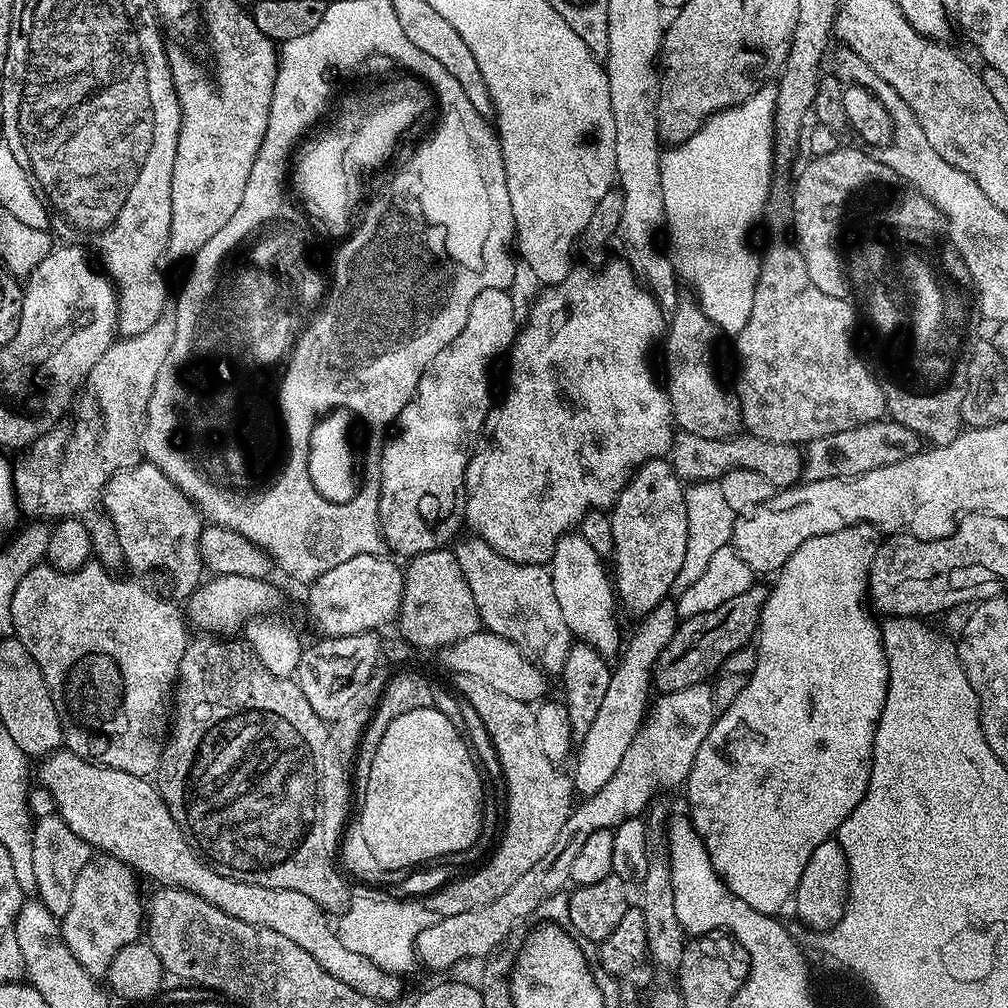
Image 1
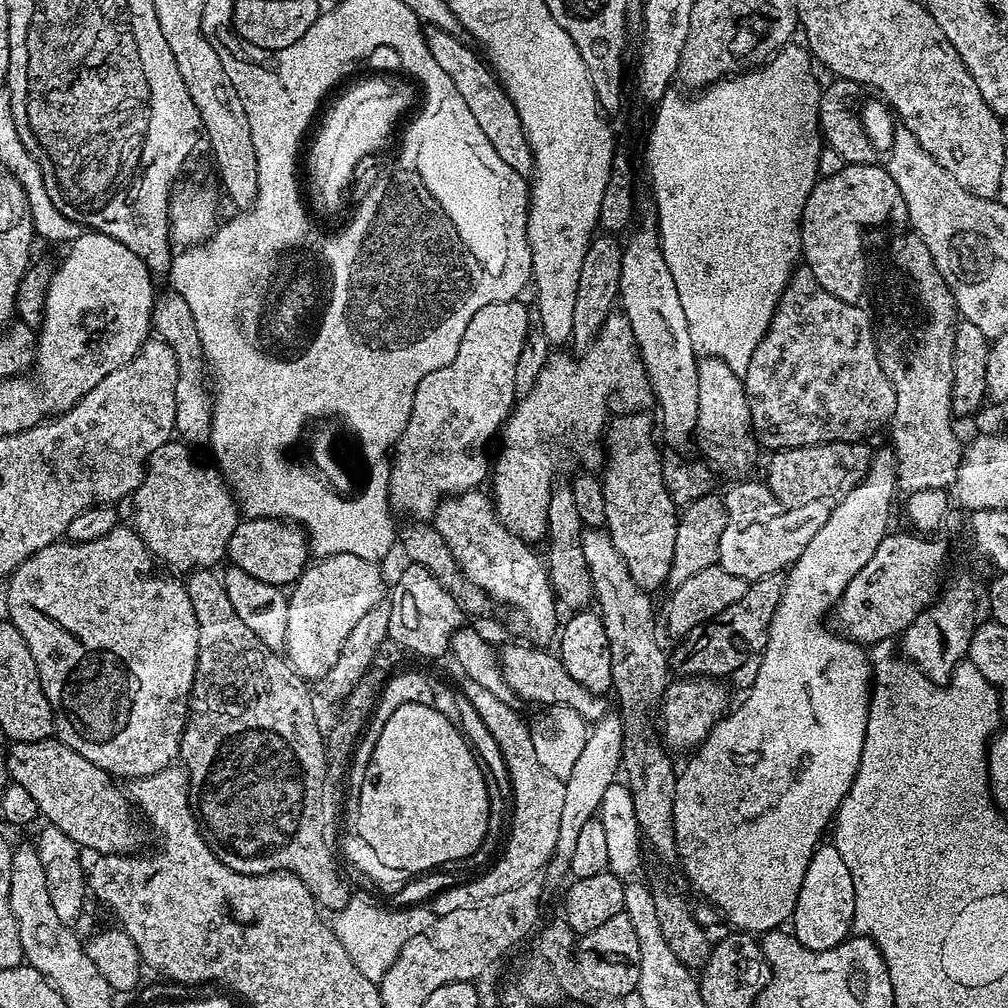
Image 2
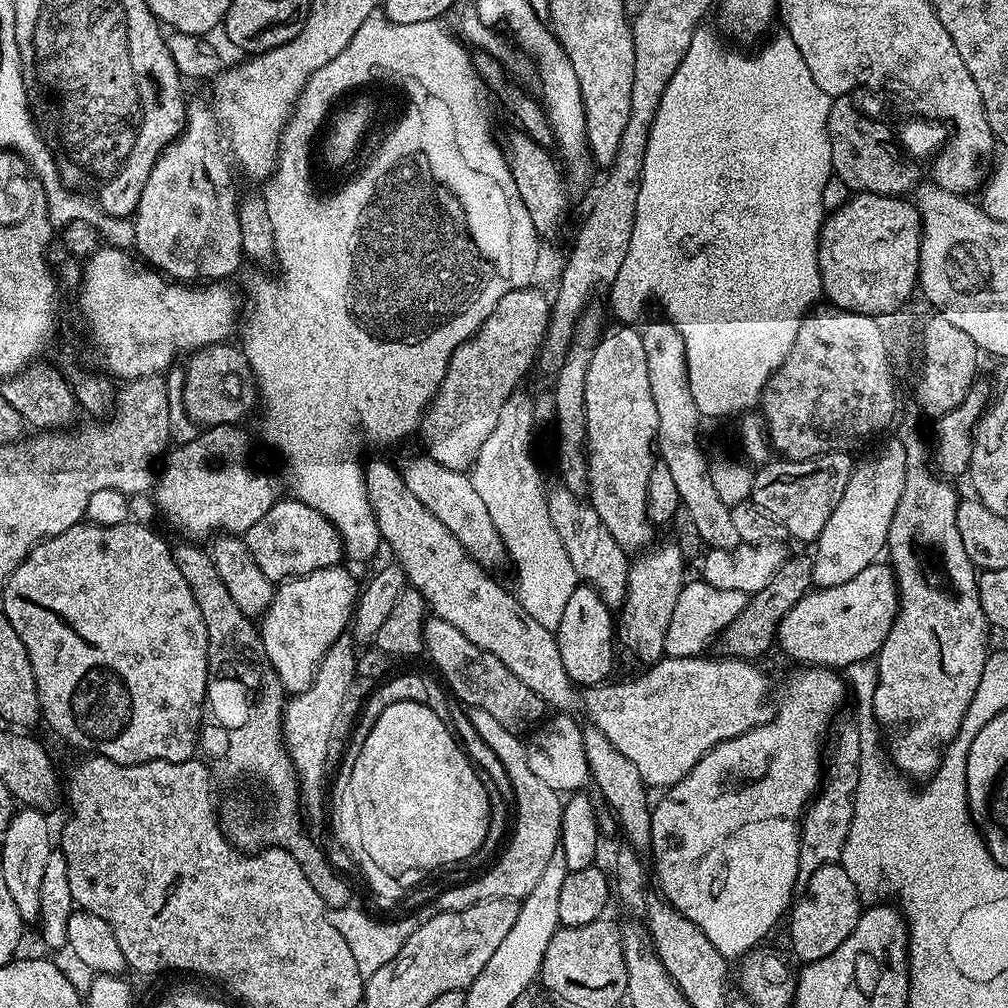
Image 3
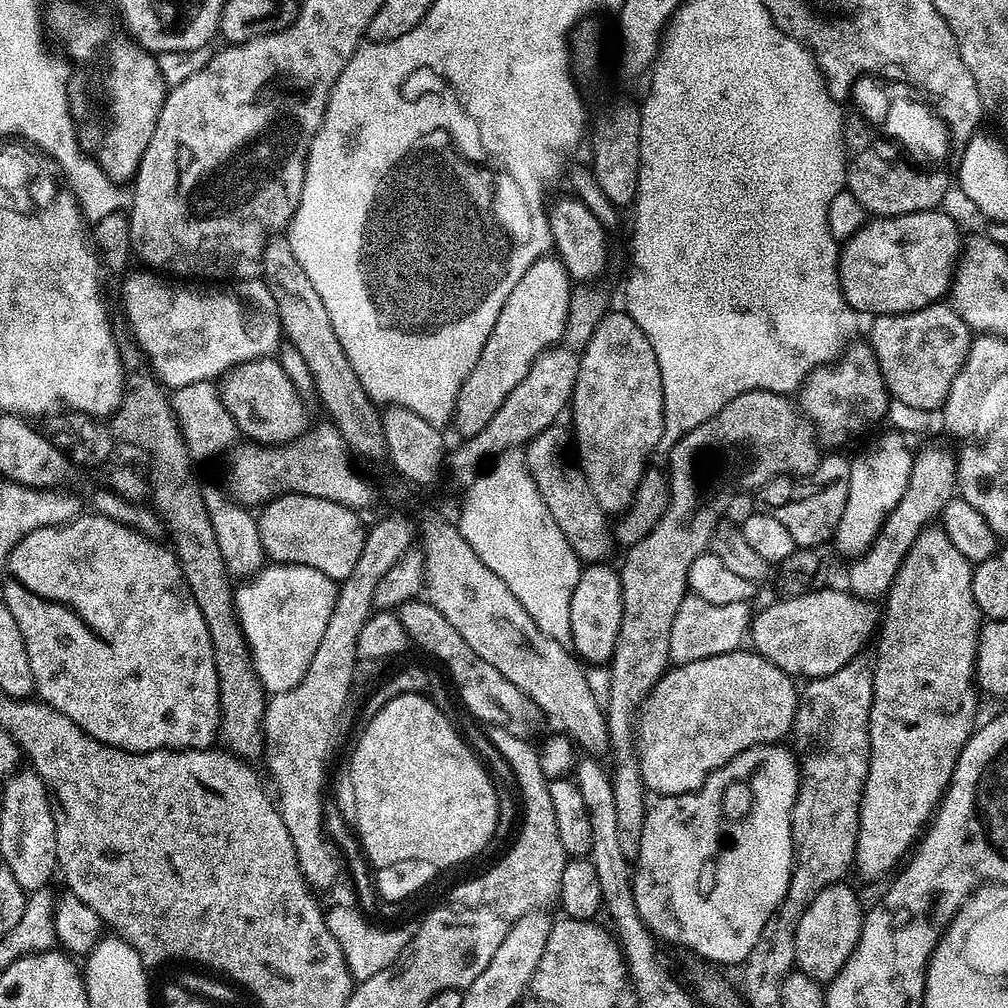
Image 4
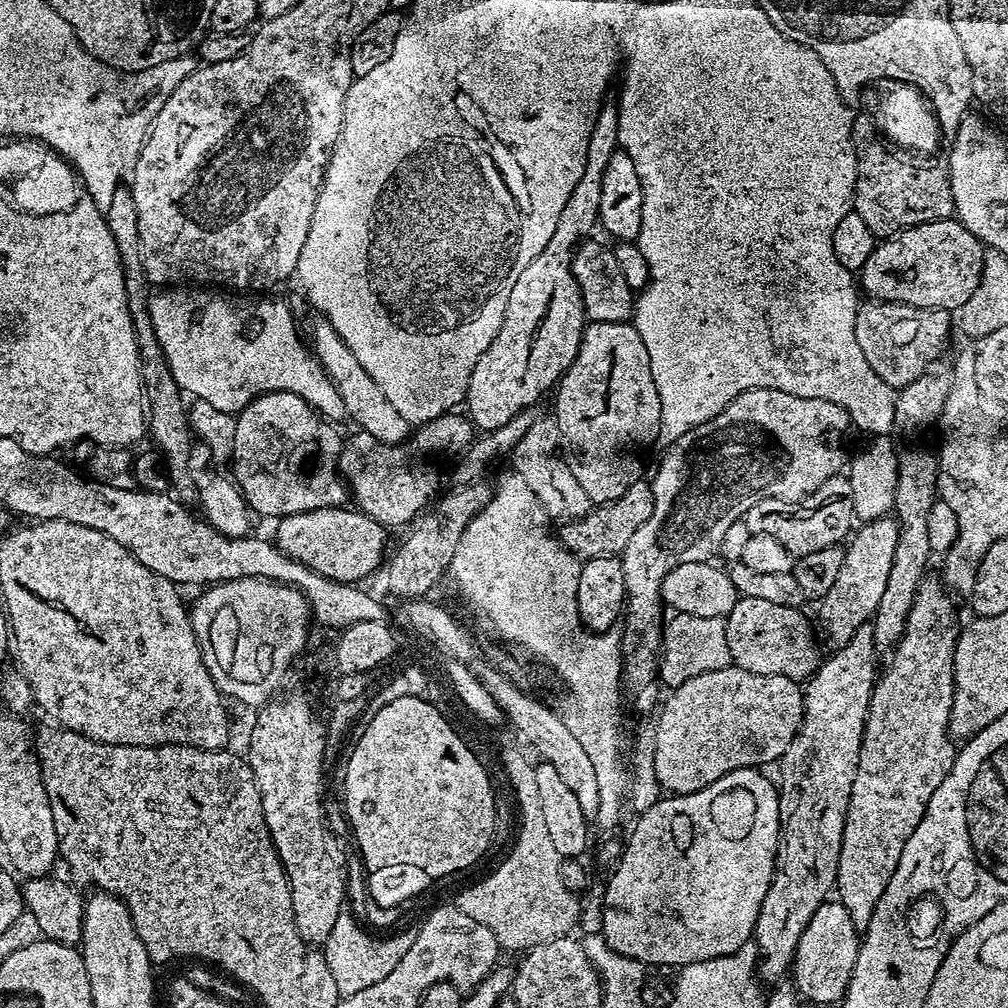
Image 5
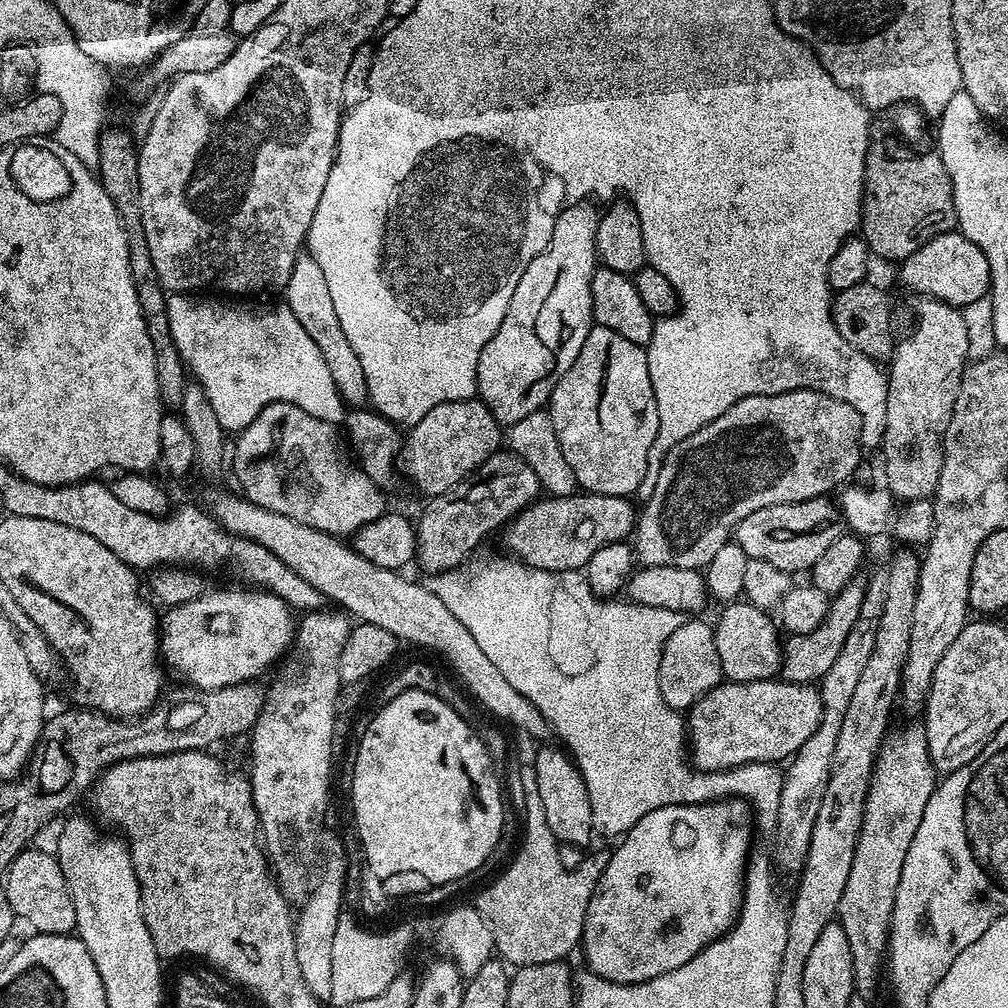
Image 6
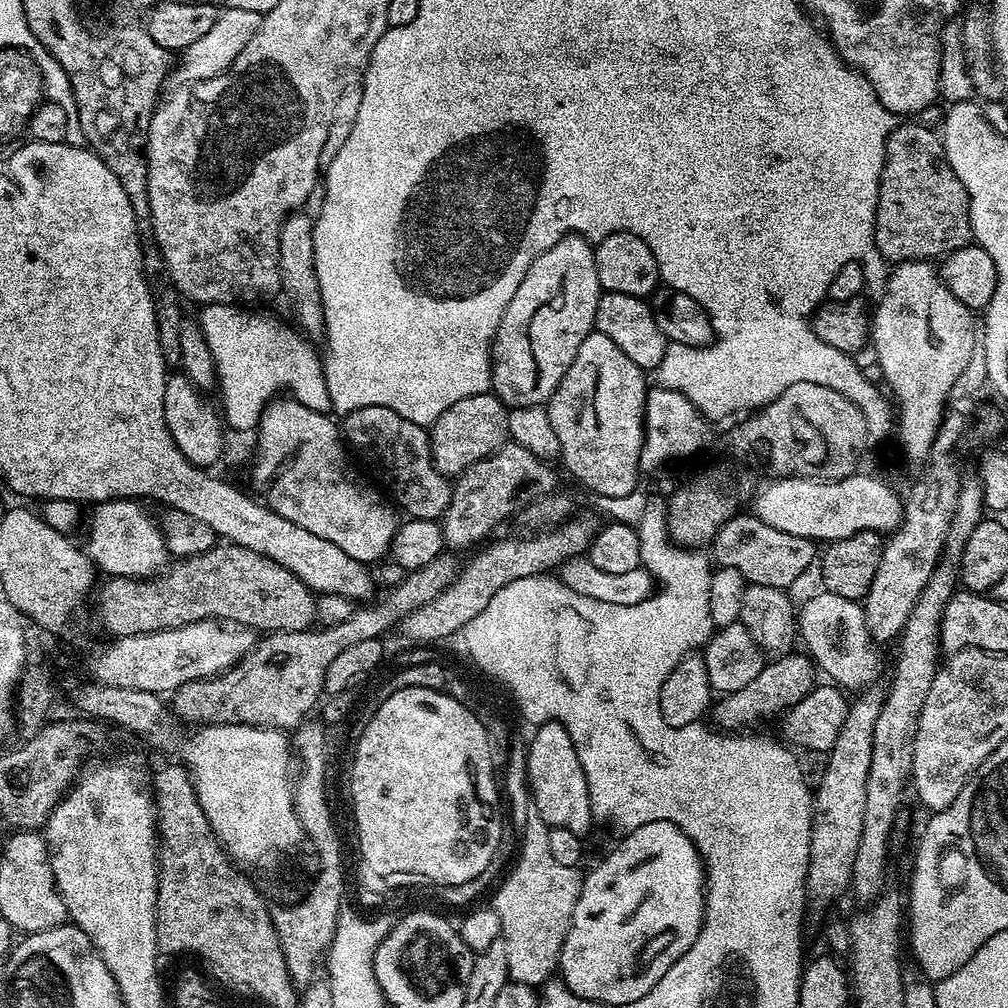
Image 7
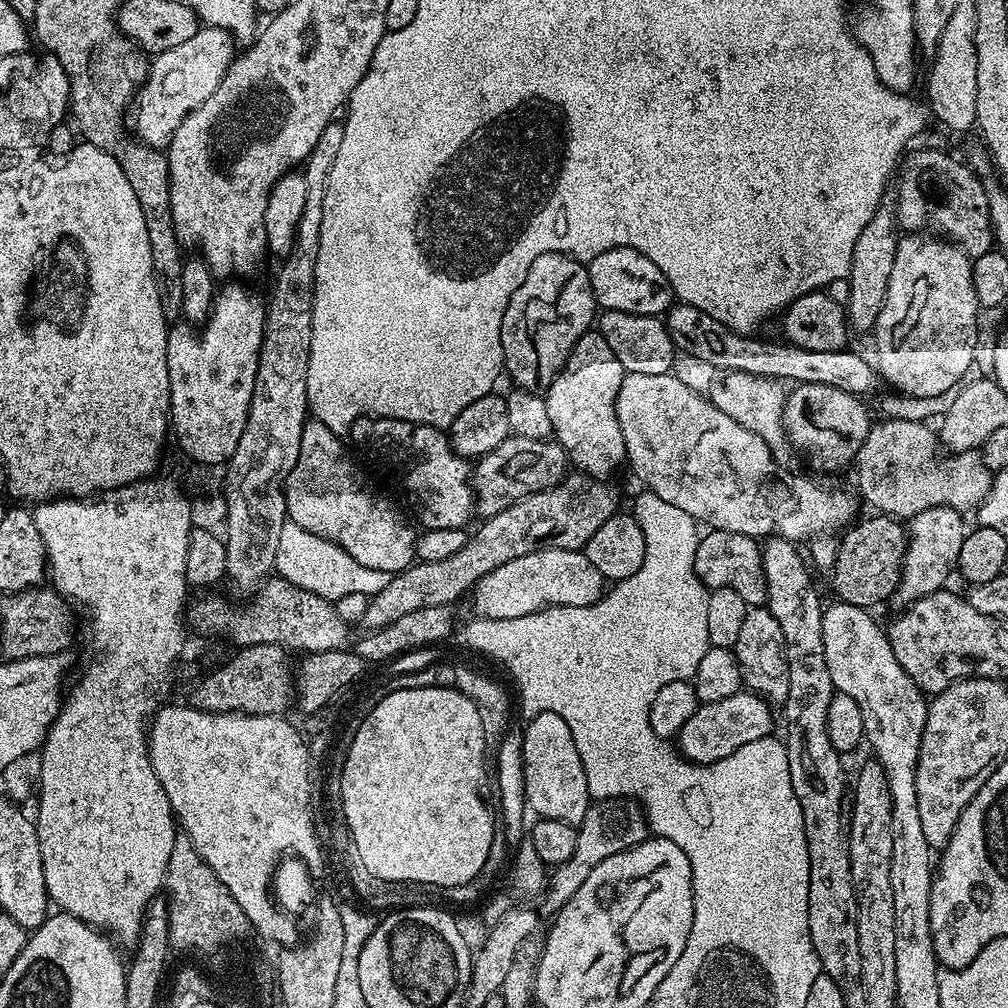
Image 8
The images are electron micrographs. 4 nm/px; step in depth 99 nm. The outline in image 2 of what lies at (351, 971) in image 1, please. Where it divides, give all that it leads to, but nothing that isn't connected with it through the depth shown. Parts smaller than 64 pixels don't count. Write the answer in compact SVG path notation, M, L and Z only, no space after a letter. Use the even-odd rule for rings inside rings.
M58 738L39 740L38 742L15 742L12 749L6 752L8 758L8 774L11 783L22 786L38 802L40 816L51 827L62 830L66 838L70 838L81 850L92 851L92 854L101 856L115 856L117 854L132 854L144 840L144 832L136 821L137 813L134 805L124 792L119 788L117 781L106 770L94 766L87 758L82 758L78 750L70 750Z

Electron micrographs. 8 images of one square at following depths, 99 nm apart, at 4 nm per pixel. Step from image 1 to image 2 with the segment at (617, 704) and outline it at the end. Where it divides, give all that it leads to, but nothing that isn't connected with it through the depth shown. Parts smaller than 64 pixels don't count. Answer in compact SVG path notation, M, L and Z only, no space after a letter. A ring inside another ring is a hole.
M606 714L600 720L595 721L591 725L585 745L582 749L582 754L578 757L578 762L574 765L574 770L570 772L568 779L565 779L564 789L565 805L562 806L561 825L558 828L558 840L555 843L555 852L552 855L551 861L546 869L547 875L565 876L570 873L570 858L575 851L575 843L578 842L579 831L586 826L586 822L592 820L600 809L602 798L607 792L611 791L617 783L616 775L619 777L622 772L624 763L624 722L619 715Z

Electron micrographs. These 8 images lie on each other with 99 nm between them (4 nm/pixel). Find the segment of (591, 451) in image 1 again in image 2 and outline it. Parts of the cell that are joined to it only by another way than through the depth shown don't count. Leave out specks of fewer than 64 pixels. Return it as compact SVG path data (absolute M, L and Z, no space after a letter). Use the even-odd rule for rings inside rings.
M612 314L601 326L594 341L587 347L580 361L571 360L568 356L549 355L544 369L538 374L531 388L517 399L509 417L502 425L504 449L500 457L495 457L490 468L490 499L496 506L496 517L518 538L529 542L543 541L548 534L547 507L550 506L554 477L557 475L556 460L552 451L556 444L577 444L584 448L606 432L606 421L609 419L608 403L617 400L625 413L647 409L649 400L653 399L652 386L648 383L648 372L640 360L640 348L636 344L634 330L623 314Z

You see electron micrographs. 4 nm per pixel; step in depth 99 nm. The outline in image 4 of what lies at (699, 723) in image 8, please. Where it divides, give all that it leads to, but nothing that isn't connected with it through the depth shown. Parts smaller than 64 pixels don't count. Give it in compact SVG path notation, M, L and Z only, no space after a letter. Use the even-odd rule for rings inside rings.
M932 444L921 452L917 451L912 458L906 494L902 494L898 506L894 506L894 510L880 527L880 533L876 535L874 543L849 563L852 565L848 568L847 591L869 602L875 601L875 596L887 597L888 588L894 582L914 538L918 538L922 529L933 523L934 516L939 517L943 513L946 502L950 502L957 492L956 452L943 448L940 444Z

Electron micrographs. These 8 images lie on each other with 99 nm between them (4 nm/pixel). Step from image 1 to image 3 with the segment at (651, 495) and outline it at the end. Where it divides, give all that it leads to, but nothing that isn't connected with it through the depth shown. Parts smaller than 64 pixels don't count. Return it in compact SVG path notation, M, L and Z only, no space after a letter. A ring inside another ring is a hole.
M632 326L609 327L601 336L586 371L586 440L590 503L606 522L606 530L629 554L653 543L654 525L648 519L646 490L654 463L658 409L650 394L650 370L646 366L643 335Z

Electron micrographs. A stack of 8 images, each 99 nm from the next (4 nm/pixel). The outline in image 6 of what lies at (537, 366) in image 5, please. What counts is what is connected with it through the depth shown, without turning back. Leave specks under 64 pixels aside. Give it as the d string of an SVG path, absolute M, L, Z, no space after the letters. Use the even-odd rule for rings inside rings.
M595 203L569 204L556 215L552 243L526 266L502 326L478 358L476 391L502 426L541 411L554 386L570 370L594 326L590 282L598 267Z

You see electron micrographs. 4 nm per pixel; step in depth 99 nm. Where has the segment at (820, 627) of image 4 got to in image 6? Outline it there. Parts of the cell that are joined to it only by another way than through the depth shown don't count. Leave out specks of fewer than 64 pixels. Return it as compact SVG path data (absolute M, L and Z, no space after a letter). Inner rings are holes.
M747 602L729 603L723 610L720 621L715 621L714 631L724 680L737 684L773 679L780 671L782 659L782 635L777 621L773 617L772 621L765 609Z

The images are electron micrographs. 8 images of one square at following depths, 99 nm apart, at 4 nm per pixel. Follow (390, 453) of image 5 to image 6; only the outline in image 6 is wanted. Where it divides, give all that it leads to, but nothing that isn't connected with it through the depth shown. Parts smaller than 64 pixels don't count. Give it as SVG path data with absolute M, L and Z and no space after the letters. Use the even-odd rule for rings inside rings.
M479 398L442 402L434 406L434 410L429 410L426 418L422 418L407 430L409 432L406 432L406 439L402 444L402 472L412 479L413 486L424 498L446 494L451 488L458 486L458 482L468 479L478 466L482 466L482 462L486 462L486 458L502 448L502 425Z

